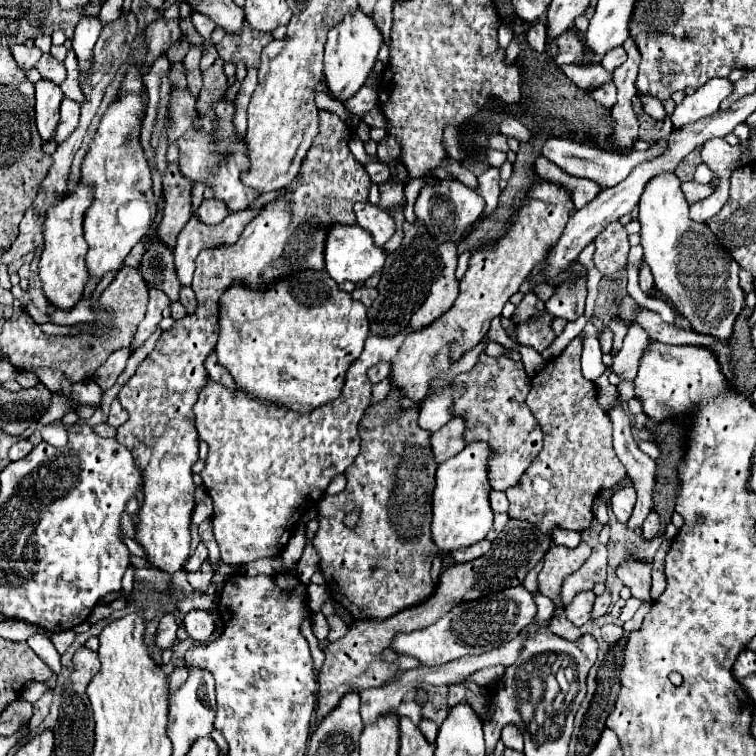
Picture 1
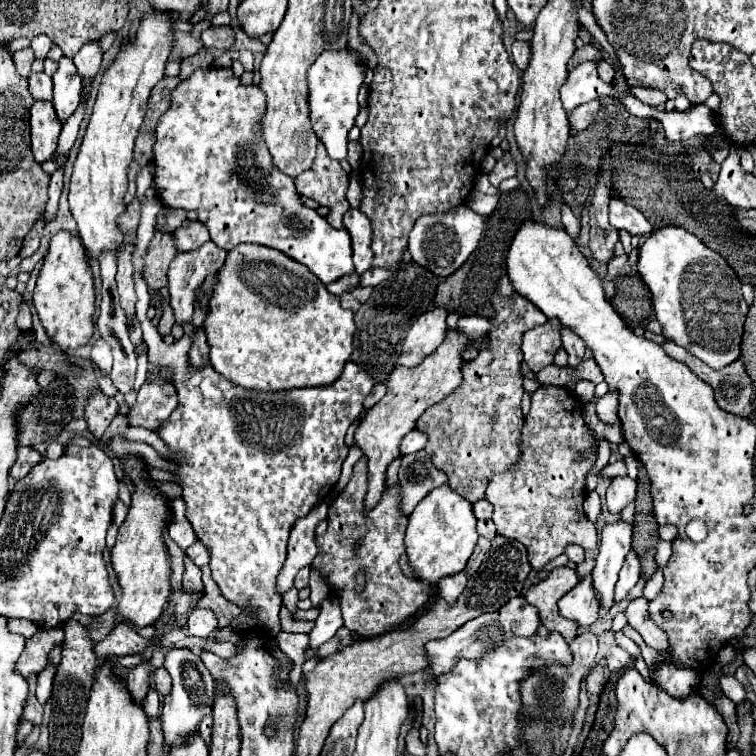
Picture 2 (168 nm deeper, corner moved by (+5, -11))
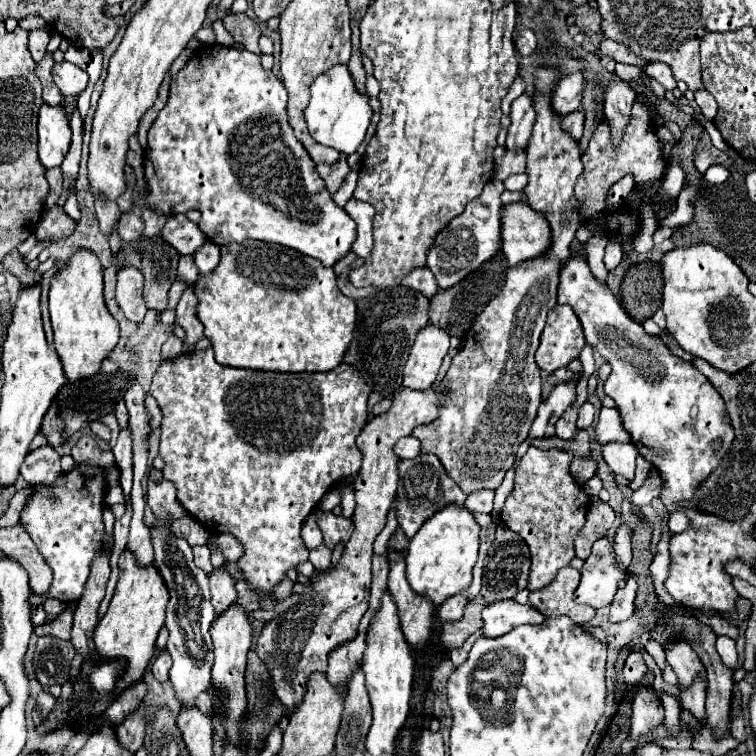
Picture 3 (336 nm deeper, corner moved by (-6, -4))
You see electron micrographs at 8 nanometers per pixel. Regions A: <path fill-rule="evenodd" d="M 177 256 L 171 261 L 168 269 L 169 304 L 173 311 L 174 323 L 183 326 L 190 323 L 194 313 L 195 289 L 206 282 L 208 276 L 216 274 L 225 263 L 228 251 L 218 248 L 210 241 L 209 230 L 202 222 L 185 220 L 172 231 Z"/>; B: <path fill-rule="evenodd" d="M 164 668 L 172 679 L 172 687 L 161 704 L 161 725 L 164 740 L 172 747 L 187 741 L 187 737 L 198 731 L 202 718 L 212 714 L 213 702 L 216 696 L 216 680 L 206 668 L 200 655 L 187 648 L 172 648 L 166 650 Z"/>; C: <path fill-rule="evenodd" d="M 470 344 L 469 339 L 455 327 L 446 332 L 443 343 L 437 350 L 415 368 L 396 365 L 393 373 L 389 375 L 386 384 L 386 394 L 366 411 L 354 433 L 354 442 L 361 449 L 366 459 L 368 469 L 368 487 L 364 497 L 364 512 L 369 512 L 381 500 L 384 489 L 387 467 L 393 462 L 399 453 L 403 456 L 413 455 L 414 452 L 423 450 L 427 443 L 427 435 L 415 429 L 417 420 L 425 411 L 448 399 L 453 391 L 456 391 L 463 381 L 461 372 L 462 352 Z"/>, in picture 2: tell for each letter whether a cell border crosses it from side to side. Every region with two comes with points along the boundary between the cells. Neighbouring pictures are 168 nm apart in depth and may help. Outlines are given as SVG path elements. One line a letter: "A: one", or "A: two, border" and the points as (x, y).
A: two, border (209, 241), (205, 241), (191, 251), (178, 253)
B: one
C: two, border (414, 429), (409, 431), (397, 444), (397, 449), (400, 452)

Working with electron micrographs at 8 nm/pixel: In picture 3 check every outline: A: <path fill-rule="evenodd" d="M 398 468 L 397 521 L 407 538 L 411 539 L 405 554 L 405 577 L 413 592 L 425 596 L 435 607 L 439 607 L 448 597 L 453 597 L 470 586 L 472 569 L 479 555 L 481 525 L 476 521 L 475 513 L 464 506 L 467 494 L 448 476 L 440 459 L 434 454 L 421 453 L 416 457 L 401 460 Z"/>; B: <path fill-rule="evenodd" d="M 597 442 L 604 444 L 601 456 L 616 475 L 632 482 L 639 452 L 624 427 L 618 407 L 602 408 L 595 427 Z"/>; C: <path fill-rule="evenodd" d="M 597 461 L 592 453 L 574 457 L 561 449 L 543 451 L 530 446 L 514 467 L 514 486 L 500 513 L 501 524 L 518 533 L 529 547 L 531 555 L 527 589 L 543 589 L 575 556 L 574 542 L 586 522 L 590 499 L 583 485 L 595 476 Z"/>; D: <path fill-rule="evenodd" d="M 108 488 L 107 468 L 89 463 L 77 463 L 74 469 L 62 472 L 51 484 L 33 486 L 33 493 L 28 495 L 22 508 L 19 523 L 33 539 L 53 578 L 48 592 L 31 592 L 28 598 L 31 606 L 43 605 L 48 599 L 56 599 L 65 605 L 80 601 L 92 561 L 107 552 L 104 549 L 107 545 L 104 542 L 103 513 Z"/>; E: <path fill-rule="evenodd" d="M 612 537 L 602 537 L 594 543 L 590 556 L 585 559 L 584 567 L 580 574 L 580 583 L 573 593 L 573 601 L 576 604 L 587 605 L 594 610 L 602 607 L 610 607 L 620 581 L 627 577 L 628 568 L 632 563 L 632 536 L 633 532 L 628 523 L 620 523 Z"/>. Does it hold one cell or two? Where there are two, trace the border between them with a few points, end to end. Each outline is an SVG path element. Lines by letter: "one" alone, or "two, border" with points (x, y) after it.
A: two, border (463, 506), (454, 503), (446, 504), (434, 512), (411, 538)
B: two, border (631, 442), (612, 440), (604, 444)
C: two, border (574, 457), (570, 464), (570, 471), (582, 486)
D: one
E: two, border (613, 538), (612, 545), (616, 565), (626, 572)

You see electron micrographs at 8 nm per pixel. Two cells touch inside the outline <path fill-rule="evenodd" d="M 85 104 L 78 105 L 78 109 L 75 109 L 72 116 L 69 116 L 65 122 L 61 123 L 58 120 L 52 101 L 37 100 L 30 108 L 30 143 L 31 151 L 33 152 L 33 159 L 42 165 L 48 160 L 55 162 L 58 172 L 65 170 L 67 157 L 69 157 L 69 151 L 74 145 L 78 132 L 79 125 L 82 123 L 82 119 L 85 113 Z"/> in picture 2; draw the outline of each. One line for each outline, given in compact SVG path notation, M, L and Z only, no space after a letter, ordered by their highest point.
M37 100L30 108L30 143L33 159L42 165L55 157L62 130L52 101Z
M85 104L78 105L78 109L75 109L72 116L69 116L65 122L62 123L62 130L57 143L57 149L53 162L55 162L58 172L65 170L67 157L69 157L69 151L74 145L78 132L79 125L82 123L82 119L85 113Z

